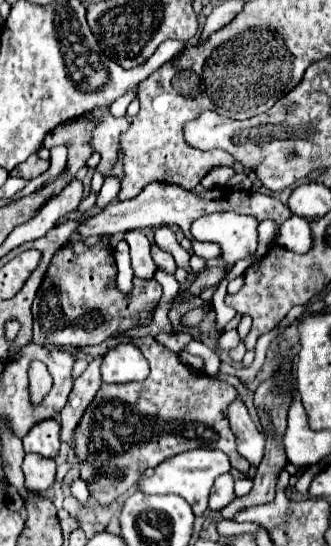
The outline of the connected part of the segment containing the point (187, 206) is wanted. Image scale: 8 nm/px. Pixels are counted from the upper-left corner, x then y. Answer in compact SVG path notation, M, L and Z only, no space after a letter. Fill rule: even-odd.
M148 183L148 187L144 187L144 191L140 191L140 195L136 195L136 199L128 199L128 201L118 201L108 205L106 209L102 209L98 215L80 221L80 227L76 229L80 233L82 239L86 237L104 237L104 235L114 235L114 233L124 233L124 231L132 231L132 229L146 229L146 227L162 227L162 225L180 225L184 235L192 241L194 245L194 253L200 255L208 255L208 259L216 259L221 255L221 248L213 242L196 241L190 233L190 225L208 213L216 213L216 211L234 211L234 213L244 213L244 215L254 215L258 221L264 219L274 219L278 225L288 219L292 213L290 209L280 203L276 197L264 195L264 193L246 193L246 191L238 191L232 187L222 187L222 189L212 189L212 191L204 191L204 193L194 193L194 191L184 191L180 187L172 187L172 185L164 185L164 183Z

